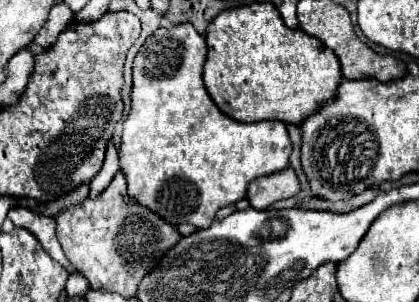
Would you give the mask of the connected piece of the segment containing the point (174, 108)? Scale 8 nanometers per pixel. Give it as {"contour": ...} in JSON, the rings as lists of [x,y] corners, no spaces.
{"contour":[[[191,22],[159,28],[147,38],[133,62],[131,112],[123,122],[121,168],[127,178],[127,192],[139,204],[157,212],[169,224],[193,224],[209,228],[219,208],[245,198],[251,180],[281,172],[289,164],[291,140],[287,126],[279,120],[243,124],[223,114],[203,84],[203,66],[207,58],[205,36]]]}

